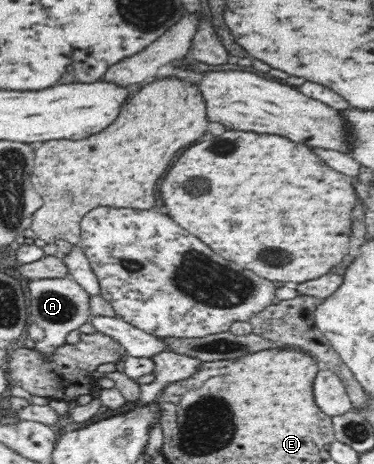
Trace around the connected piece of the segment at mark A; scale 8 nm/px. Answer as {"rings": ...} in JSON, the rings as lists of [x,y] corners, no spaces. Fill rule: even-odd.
{"rings":[[[70,277],[31,279],[28,283],[28,292],[30,292],[30,298],[27,300],[29,320],[44,329],[44,338],[35,344],[35,349],[42,354],[52,354],[56,348],[66,344],[68,333],[78,330],[92,317],[90,295]]]}

